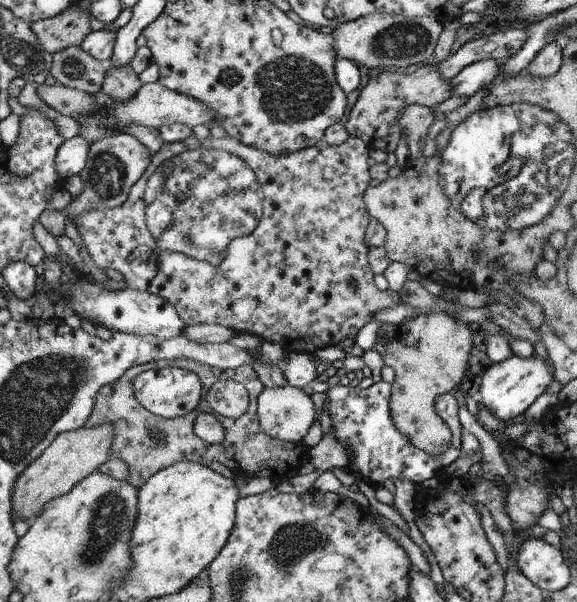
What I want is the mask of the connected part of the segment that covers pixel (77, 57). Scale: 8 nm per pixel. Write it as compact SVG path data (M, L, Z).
M73 46L52 54L51 75L57 83L93 94L102 92L107 63L85 53L81 47Z

